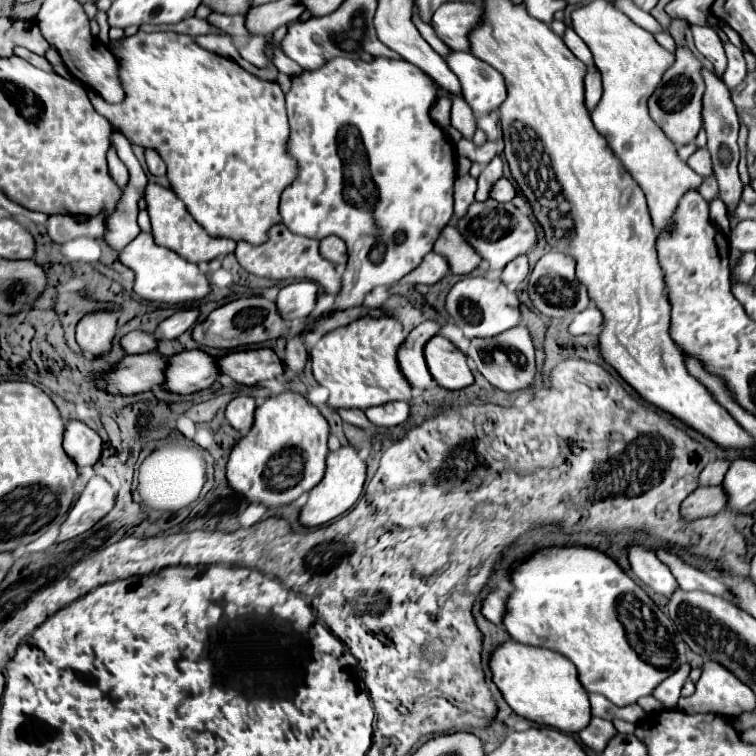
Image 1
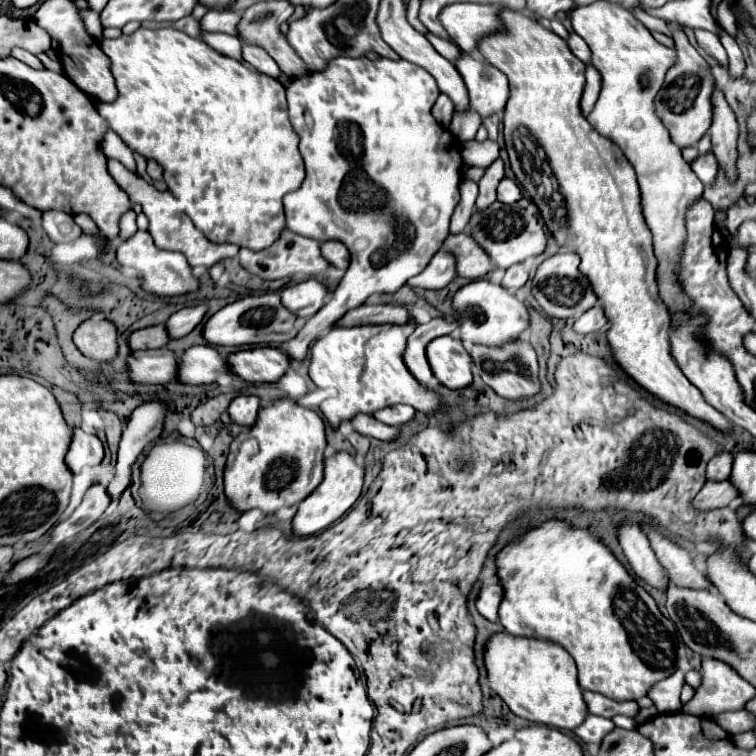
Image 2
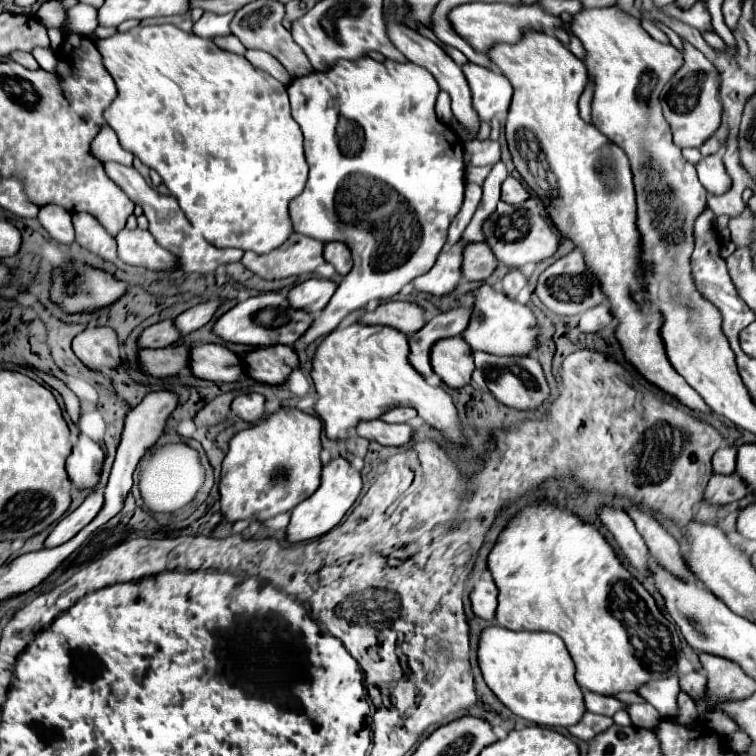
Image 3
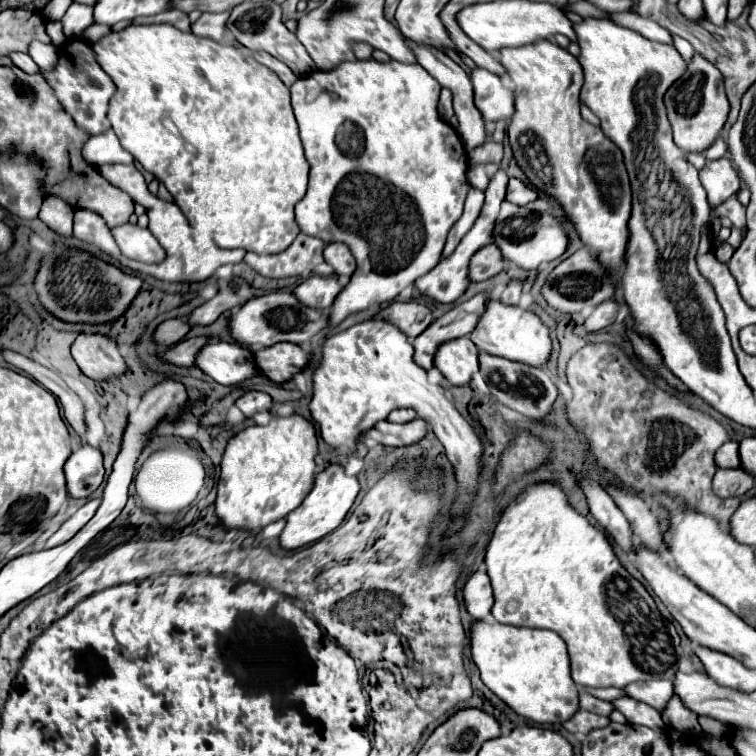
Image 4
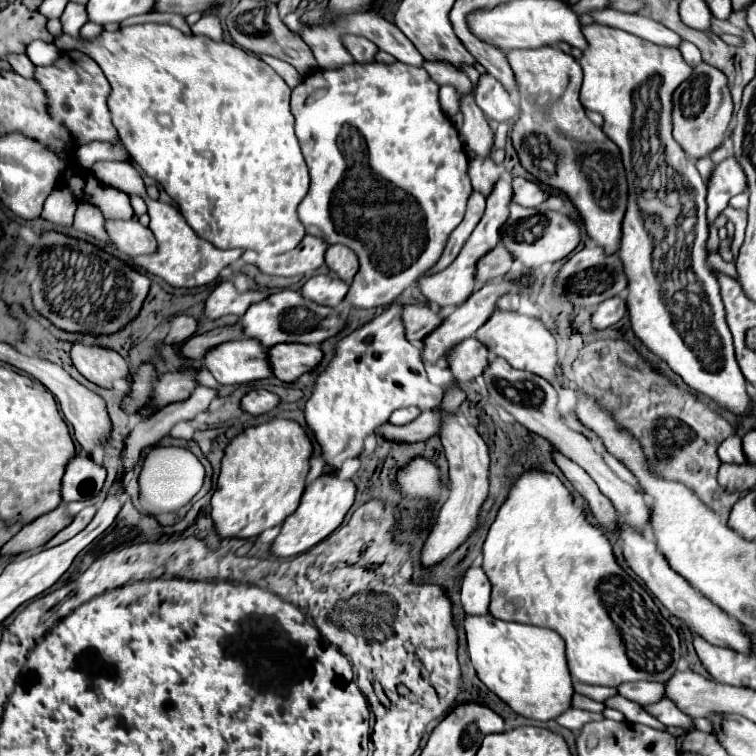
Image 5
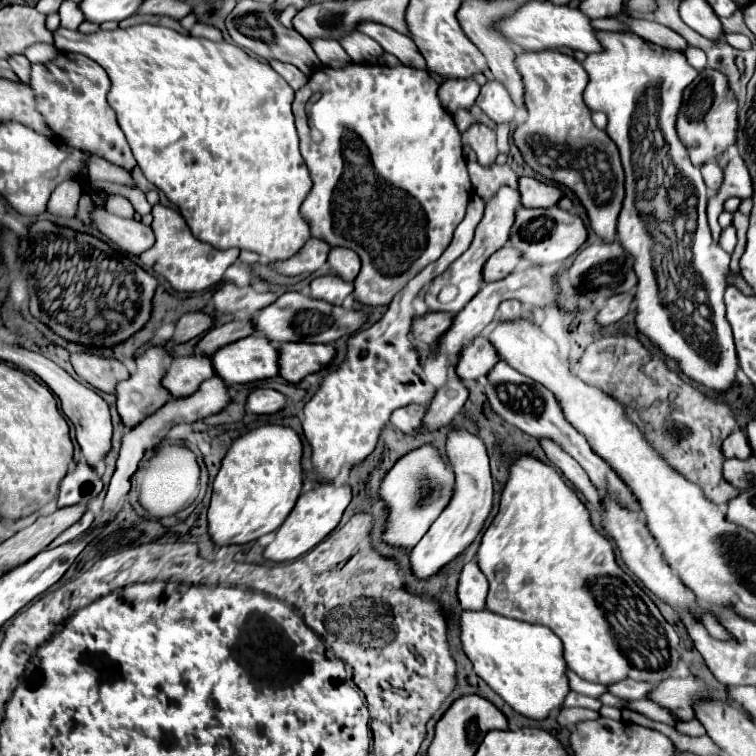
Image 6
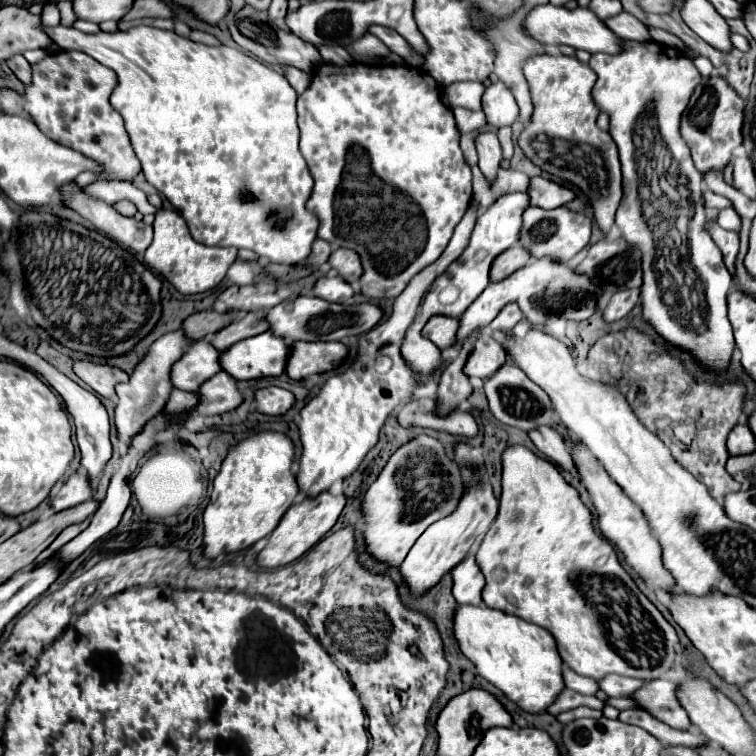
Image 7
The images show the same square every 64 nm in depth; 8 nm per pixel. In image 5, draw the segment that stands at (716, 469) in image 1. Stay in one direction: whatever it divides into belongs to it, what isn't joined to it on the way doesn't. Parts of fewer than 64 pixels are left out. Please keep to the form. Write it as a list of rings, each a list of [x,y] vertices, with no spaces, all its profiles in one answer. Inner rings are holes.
[[[730,436],[726,438],[720,448],[718,448],[718,456],[722,462],[734,462],[734,464],[744,464],[746,456],[742,450],[742,438],[740,436]]]

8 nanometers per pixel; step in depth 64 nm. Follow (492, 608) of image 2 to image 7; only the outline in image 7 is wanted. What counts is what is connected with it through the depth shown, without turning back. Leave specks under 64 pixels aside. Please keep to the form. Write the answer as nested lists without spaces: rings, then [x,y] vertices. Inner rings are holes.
[[[468,554],[458,566],[452,568],[452,594],[458,604],[482,604],[484,574],[474,560],[474,554]]]

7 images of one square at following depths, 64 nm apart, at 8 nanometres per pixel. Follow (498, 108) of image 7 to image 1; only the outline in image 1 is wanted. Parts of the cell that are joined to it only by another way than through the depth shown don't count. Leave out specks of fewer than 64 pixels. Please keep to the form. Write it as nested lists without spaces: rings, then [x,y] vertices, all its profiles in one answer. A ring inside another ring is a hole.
[[[452,52],[446,58],[450,70],[460,78],[462,94],[476,116],[490,114],[506,100],[504,76],[470,52]]]

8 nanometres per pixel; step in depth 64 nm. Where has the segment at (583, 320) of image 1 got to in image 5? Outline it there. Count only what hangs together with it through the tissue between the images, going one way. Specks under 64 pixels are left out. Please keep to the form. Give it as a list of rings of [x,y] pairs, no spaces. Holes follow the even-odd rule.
[[[620,296],[608,298],[596,306],[596,310],[592,314],[592,326],[594,328],[608,328],[608,326],[616,324],[626,314],[626,310],[628,310],[628,306],[626,306],[624,298],[620,298]]]

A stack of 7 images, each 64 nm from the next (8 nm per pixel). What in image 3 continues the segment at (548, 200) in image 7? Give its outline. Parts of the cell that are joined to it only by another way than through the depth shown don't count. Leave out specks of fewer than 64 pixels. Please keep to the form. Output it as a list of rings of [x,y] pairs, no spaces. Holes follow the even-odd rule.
[[[508,176],[502,186],[502,200],[510,202],[510,204],[522,204],[528,198],[530,198],[530,192],[524,188],[524,184],[520,180]]]

